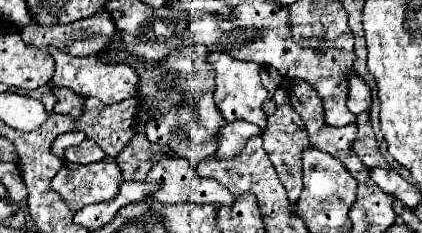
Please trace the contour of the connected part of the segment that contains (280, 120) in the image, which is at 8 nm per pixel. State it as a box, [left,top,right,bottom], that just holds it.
[262,88,312,208]

